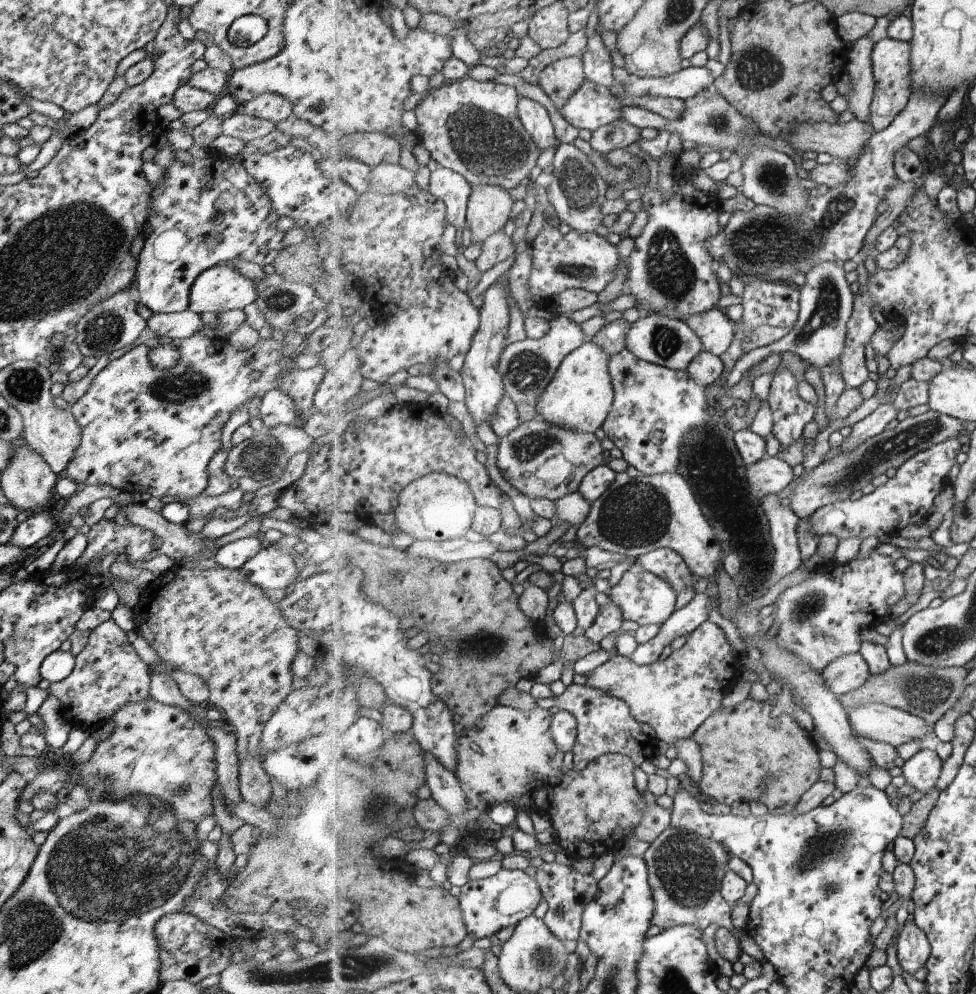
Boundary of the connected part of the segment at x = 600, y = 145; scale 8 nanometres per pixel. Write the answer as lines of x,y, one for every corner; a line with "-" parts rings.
615,120
592,132
588,143
592,150
605,156
611,151
623,149
634,143
639,138
639,130
623,120

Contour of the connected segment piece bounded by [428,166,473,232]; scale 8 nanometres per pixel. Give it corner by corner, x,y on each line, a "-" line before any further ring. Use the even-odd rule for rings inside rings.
439,166
429,173
428,192
446,205
445,220
457,226
458,232
461,232
461,226
467,226
464,218
472,191
472,185
453,170

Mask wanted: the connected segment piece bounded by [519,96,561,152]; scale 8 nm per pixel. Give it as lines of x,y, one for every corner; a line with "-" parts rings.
523,96
519,102
519,111
525,129
531,134
531,138
539,146
541,152
549,146
557,148
561,144
555,137
553,120
545,106

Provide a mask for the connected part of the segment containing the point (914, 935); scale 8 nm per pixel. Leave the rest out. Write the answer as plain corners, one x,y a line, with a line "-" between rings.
907,922
898,935
897,953
903,971
913,975
926,967
932,954
930,938
916,922

